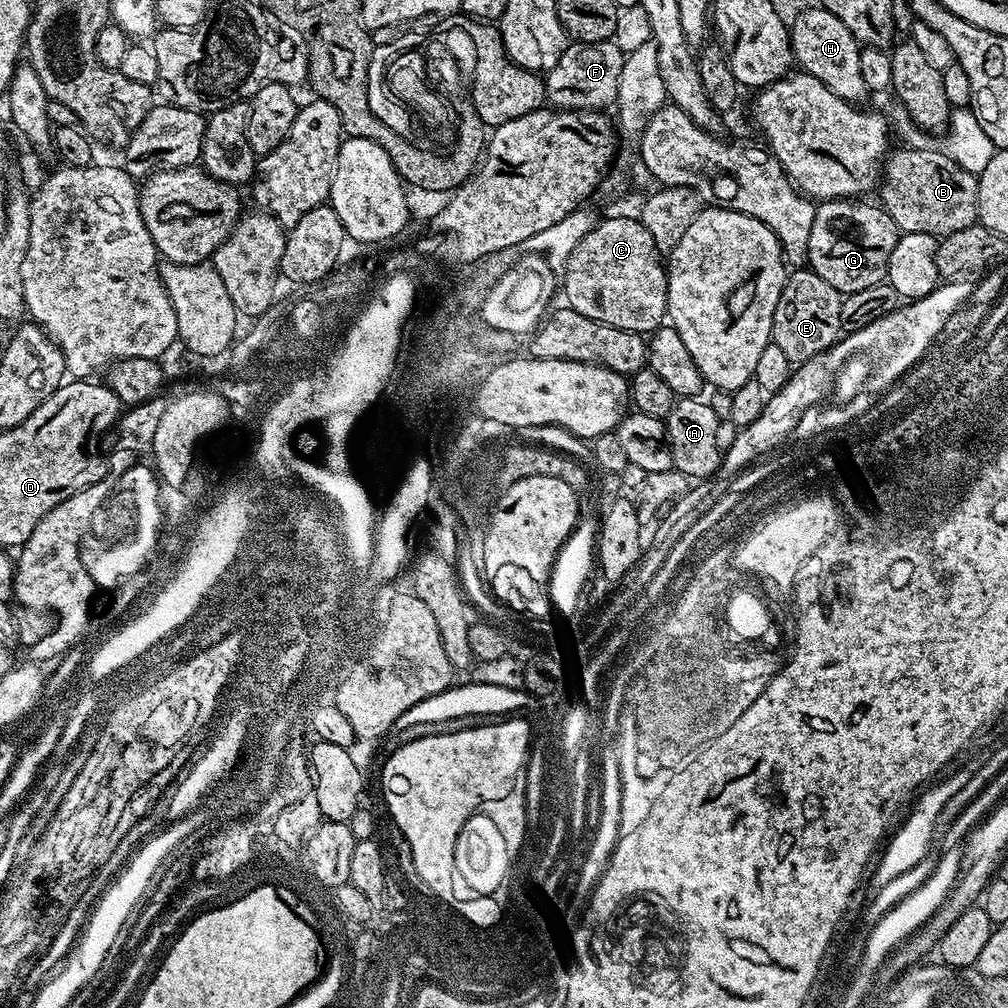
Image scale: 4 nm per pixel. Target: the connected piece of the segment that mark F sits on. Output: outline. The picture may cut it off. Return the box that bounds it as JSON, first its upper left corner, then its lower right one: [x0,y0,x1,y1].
[545,39,625,111]

